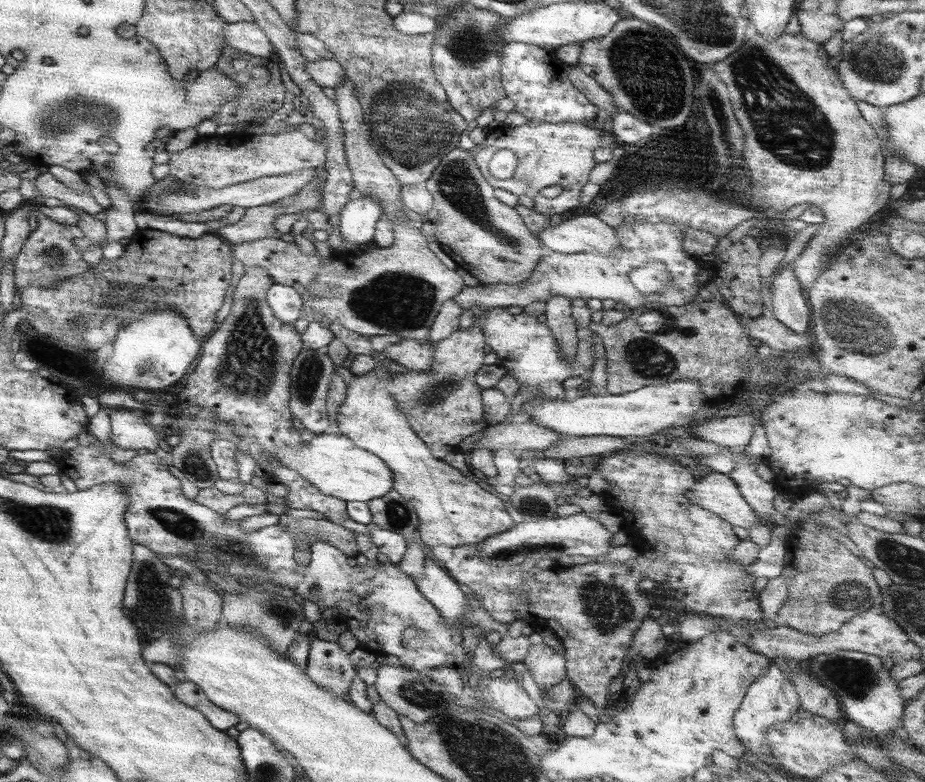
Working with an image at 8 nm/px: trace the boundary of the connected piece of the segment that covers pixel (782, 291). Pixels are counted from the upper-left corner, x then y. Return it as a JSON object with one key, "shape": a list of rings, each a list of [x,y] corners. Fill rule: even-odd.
{"shape":[[[793,265],[780,268],[772,274],[770,281],[772,281],[770,296],[773,300],[771,315],[796,334],[808,333],[810,305],[794,274]]]}

